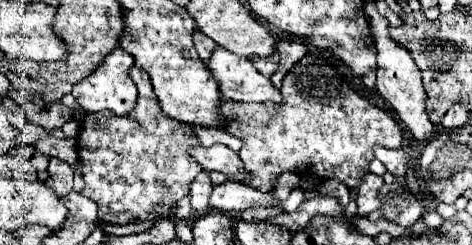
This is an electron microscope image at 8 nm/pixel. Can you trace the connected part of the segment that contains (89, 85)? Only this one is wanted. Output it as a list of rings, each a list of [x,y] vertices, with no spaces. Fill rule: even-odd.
[[[120,46],[114,48],[114,52],[110,52],[110,56],[106,56],[106,60],[86,80],[78,82],[72,88],[72,94],[80,104],[80,108],[86,112],[112,110],[116,116],[128,114],[136,106],[136,86],[128,76],[128,68],[132,64],[134,64],[134,56],[130,56],[130,52],[122,50]]]

